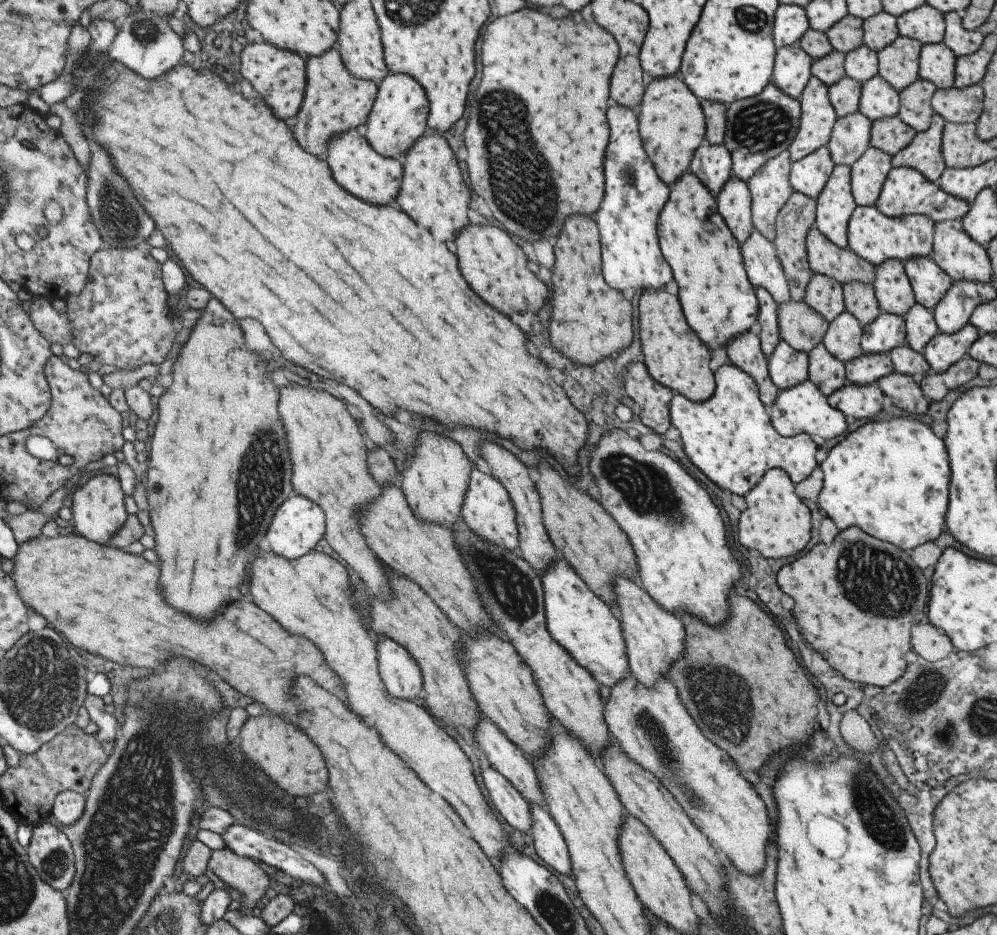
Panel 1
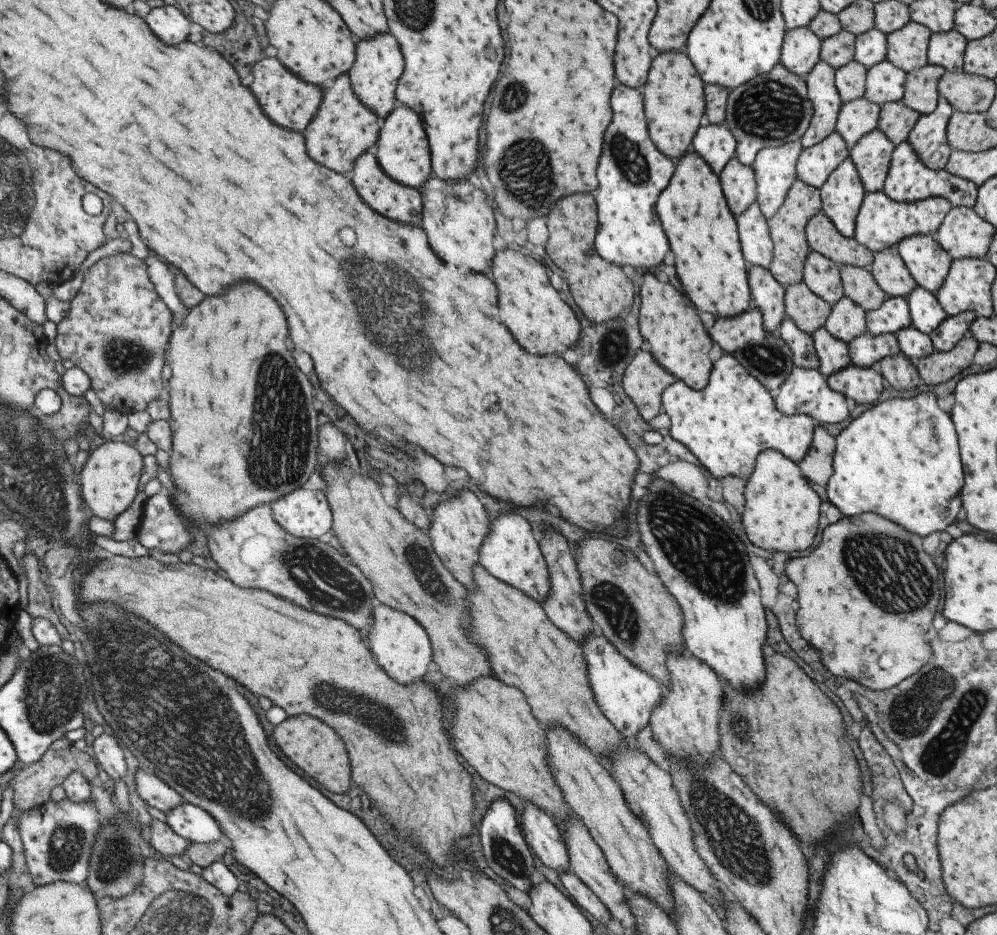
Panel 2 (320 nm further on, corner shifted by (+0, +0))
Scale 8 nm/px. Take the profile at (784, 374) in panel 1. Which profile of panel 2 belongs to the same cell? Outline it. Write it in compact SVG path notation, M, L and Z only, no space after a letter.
M784 317L775 334L781 337L791 349L792 363L795 367L815 369L818 366L818 358L812 343L812 335L799 330L791 319Z

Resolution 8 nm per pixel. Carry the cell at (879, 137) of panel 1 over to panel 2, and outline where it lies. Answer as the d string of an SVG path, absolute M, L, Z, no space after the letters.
M901 101L883 103L879 107L877 128L897 146L906 140L920 114L907 108Z

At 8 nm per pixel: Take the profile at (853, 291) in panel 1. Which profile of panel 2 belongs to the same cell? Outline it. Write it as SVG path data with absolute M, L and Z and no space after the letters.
M841 265L838 267L838 271L842 294L858 304L865 312L879 308L887 298L877 286L869 268Z

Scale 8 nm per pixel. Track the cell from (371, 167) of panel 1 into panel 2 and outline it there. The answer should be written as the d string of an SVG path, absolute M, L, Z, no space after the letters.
M367 150L355 159L351 169L351 180L353 180L351 184L353 184L355 192L361 196L361 200L371 210L377 210L381 216L387 216L395 222L419 226L422 217L422 198L419 192L391 180L378 165L373 151Z

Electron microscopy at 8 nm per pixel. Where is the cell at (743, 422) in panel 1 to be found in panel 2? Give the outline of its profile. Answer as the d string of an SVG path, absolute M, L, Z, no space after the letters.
M725 353L712 362L705 387L696 391L676 380L663 389L660 405L669 417L671 438L686 446L714 479L735 475L746 481L759 451L775 449L797 464L811 444L815 422L804 414L781 414L767 392L734 356Z

